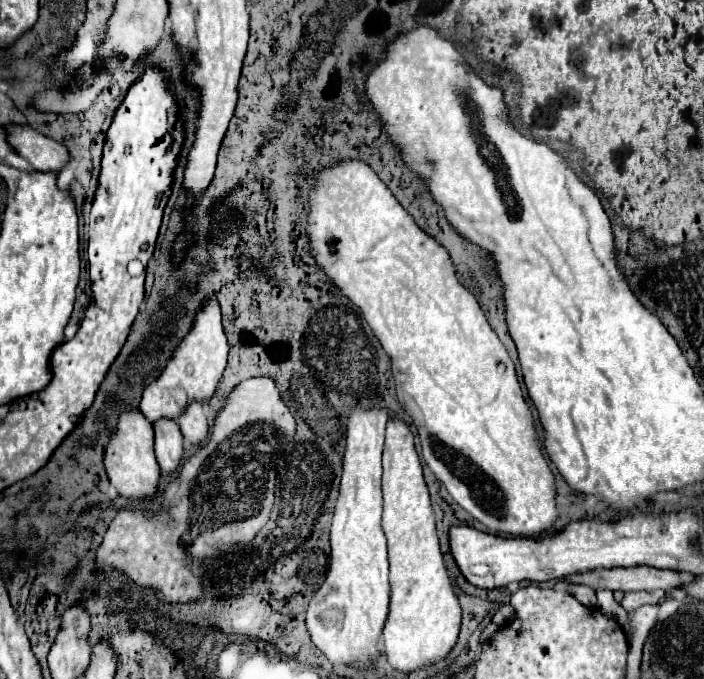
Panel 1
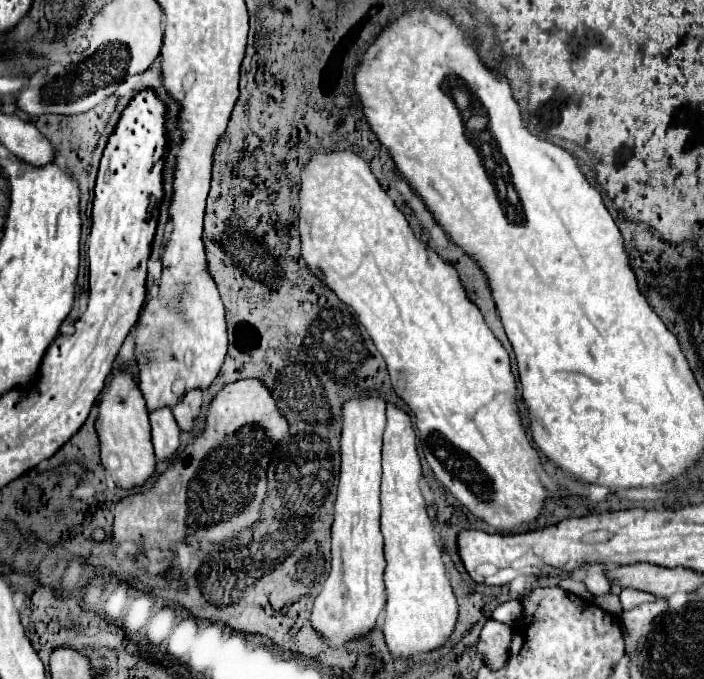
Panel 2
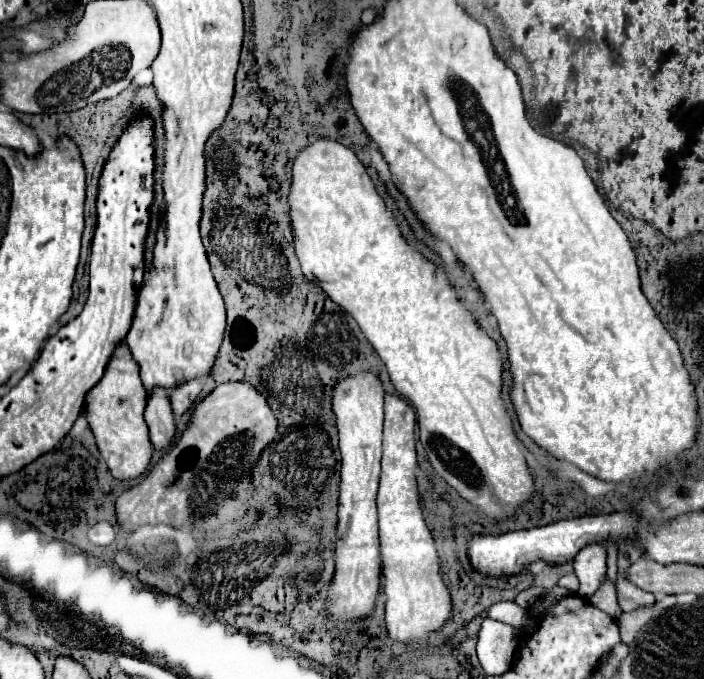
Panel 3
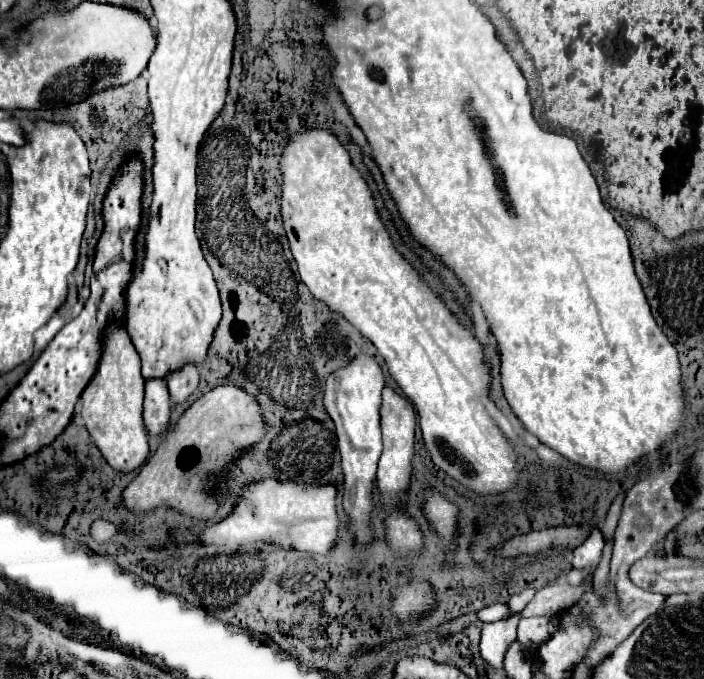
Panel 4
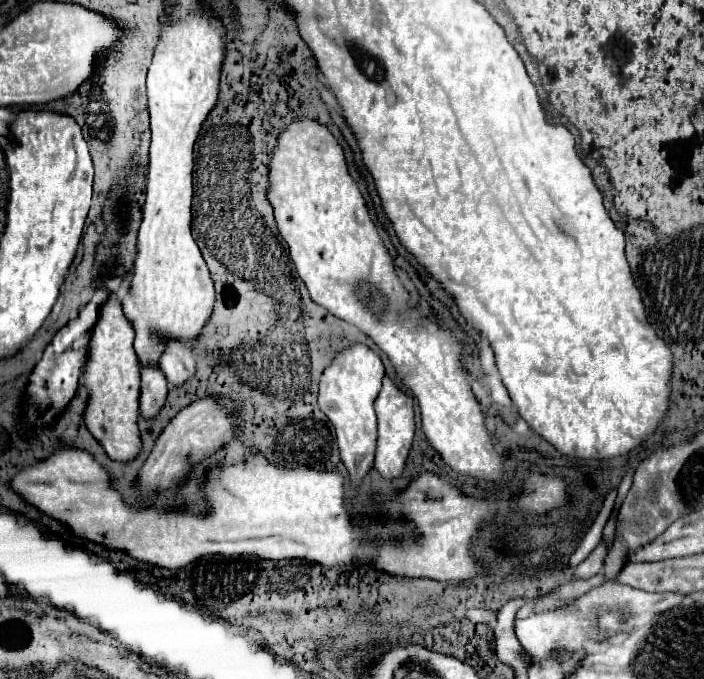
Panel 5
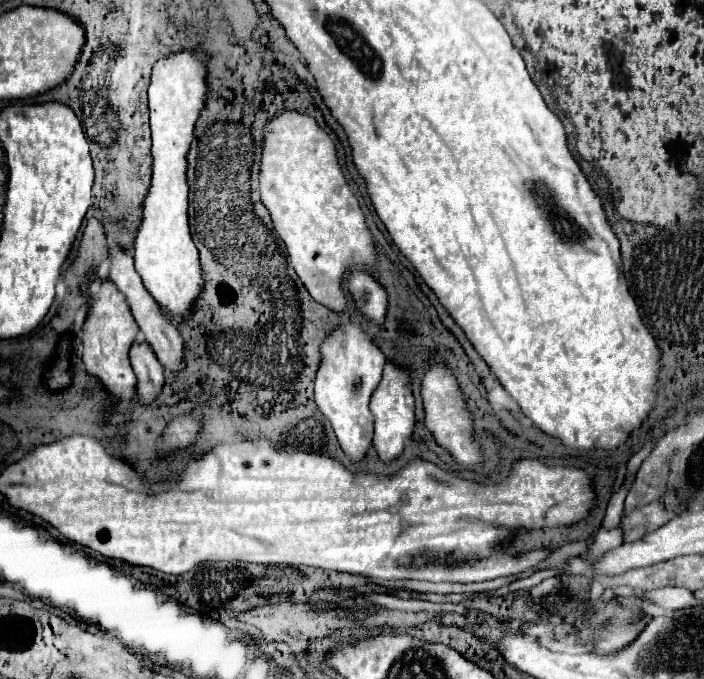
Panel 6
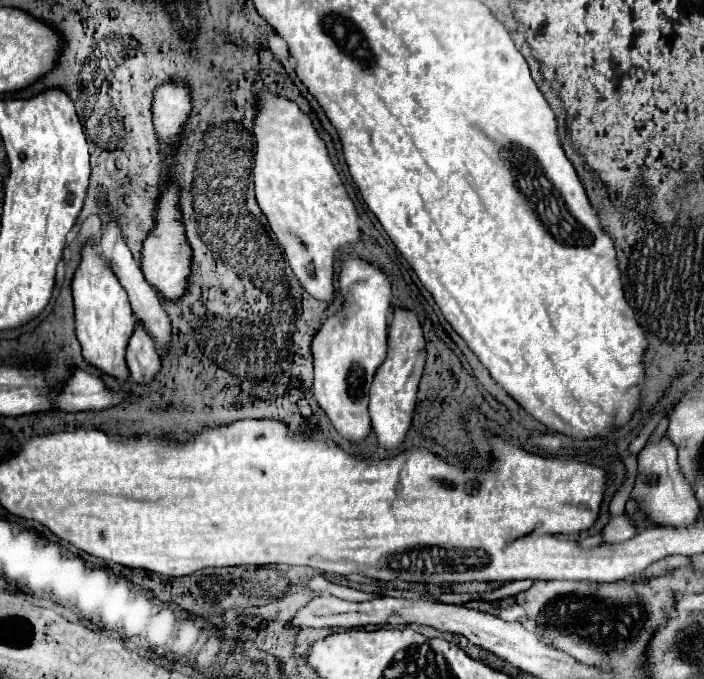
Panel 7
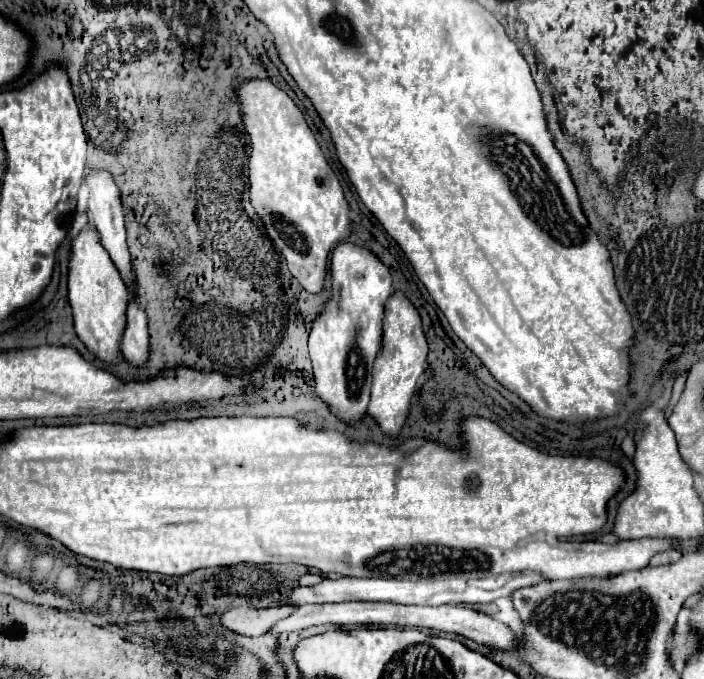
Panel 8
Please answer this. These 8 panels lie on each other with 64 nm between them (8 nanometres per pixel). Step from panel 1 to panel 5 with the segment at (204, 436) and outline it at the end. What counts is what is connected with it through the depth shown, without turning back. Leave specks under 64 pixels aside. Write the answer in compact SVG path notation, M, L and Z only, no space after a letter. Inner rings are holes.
M170 344L160 368L166 374L170 386L178 388L192 380L196 372L196 360L192 350L186 344Z

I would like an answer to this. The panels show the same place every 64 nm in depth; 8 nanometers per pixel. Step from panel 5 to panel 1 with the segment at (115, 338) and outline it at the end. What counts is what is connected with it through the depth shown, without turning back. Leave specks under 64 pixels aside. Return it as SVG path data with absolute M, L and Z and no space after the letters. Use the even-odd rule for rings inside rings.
M138 410L120 414L118 432L110 438L104 466L112 486L118 490L120 496L130 500L150 500L156 494L160 482L160 466L154 454L154 428L148 424L148 420L144 420Z

